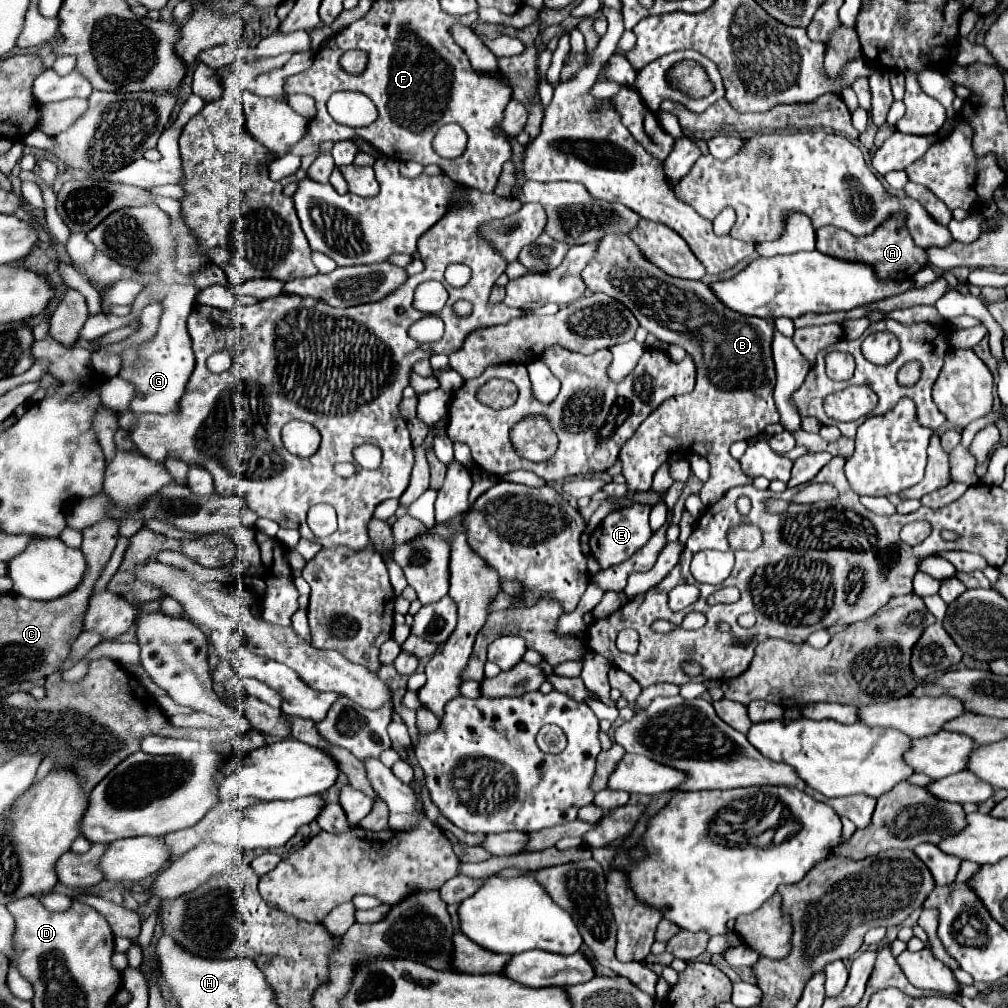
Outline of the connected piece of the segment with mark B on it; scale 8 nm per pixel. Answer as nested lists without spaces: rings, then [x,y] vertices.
[[[625,234],[603,236],[581,276],[591,292],[605,292],[617,298],[647,332],[661,342],[685,348],[697,362],[695,390],[689,396],[665,400],[621,448],[619,460],[629,490],[649,490],[653,474],[671,452],[697,452],[709,460],[711,478],[701,488],[705,504],[717,502],[735,486],[753,484],[753,478],[745,476],[740,463],[731,458],[729,446],[779,422],[779,412],[773,402],[775,370],[769,350],[773,338],[771,324],[761,318],[745,318],[721,306],[701,280],[681,280],[663,274],[641,258],[641,252]]]

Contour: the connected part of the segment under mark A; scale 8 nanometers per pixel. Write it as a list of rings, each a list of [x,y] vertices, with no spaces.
[[[897,216],[897,218],[901,218],[901,222],[891,218],[891,222],[881,224],[873,234],[861,236],[861,238],[853,236],[847,230],[841,230],[837,226],[821,226],[815,230],[817,246],[819,246],[817,250],[821,254],[827,254],[827,256],[833,256],[839,260],[847,260],[847,262],[865,262],[873,268],[873,272],[879,280],[911,278],[915,272],[919,272],[927,264],[927,258],[925,258],[923,248],[919,248],[913,242],[913,238],[909,236],[909,232],[903,224],[903,216]]]

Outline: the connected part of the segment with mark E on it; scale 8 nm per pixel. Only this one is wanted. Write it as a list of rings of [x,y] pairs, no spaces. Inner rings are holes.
[[[635,502],[635,504],[627,506],[627,508],[621,508],[617,512],[609,514],[601,522],[601,526],[595,530],[595,534],[591,534],[591,538],[589,538],[591,554],[599,562],[601,570],[607,570],[607,568],[611,568],[615,564],[621,564],[625,558],[633,556],[641,546],[645,546],[645,542],[653,536],[653,530],[649,528],[649,512],[651,512],[649,504]]]

